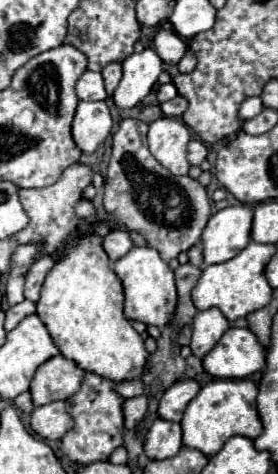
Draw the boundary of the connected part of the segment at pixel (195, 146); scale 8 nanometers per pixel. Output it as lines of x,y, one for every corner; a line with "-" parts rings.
193,139
191,143
189,143
189,153
187,153
187,161
191,163
191,165
201,165
201,161
207,157
207,149
205,149
205,145
201,143
201,141
197,141
197,139

